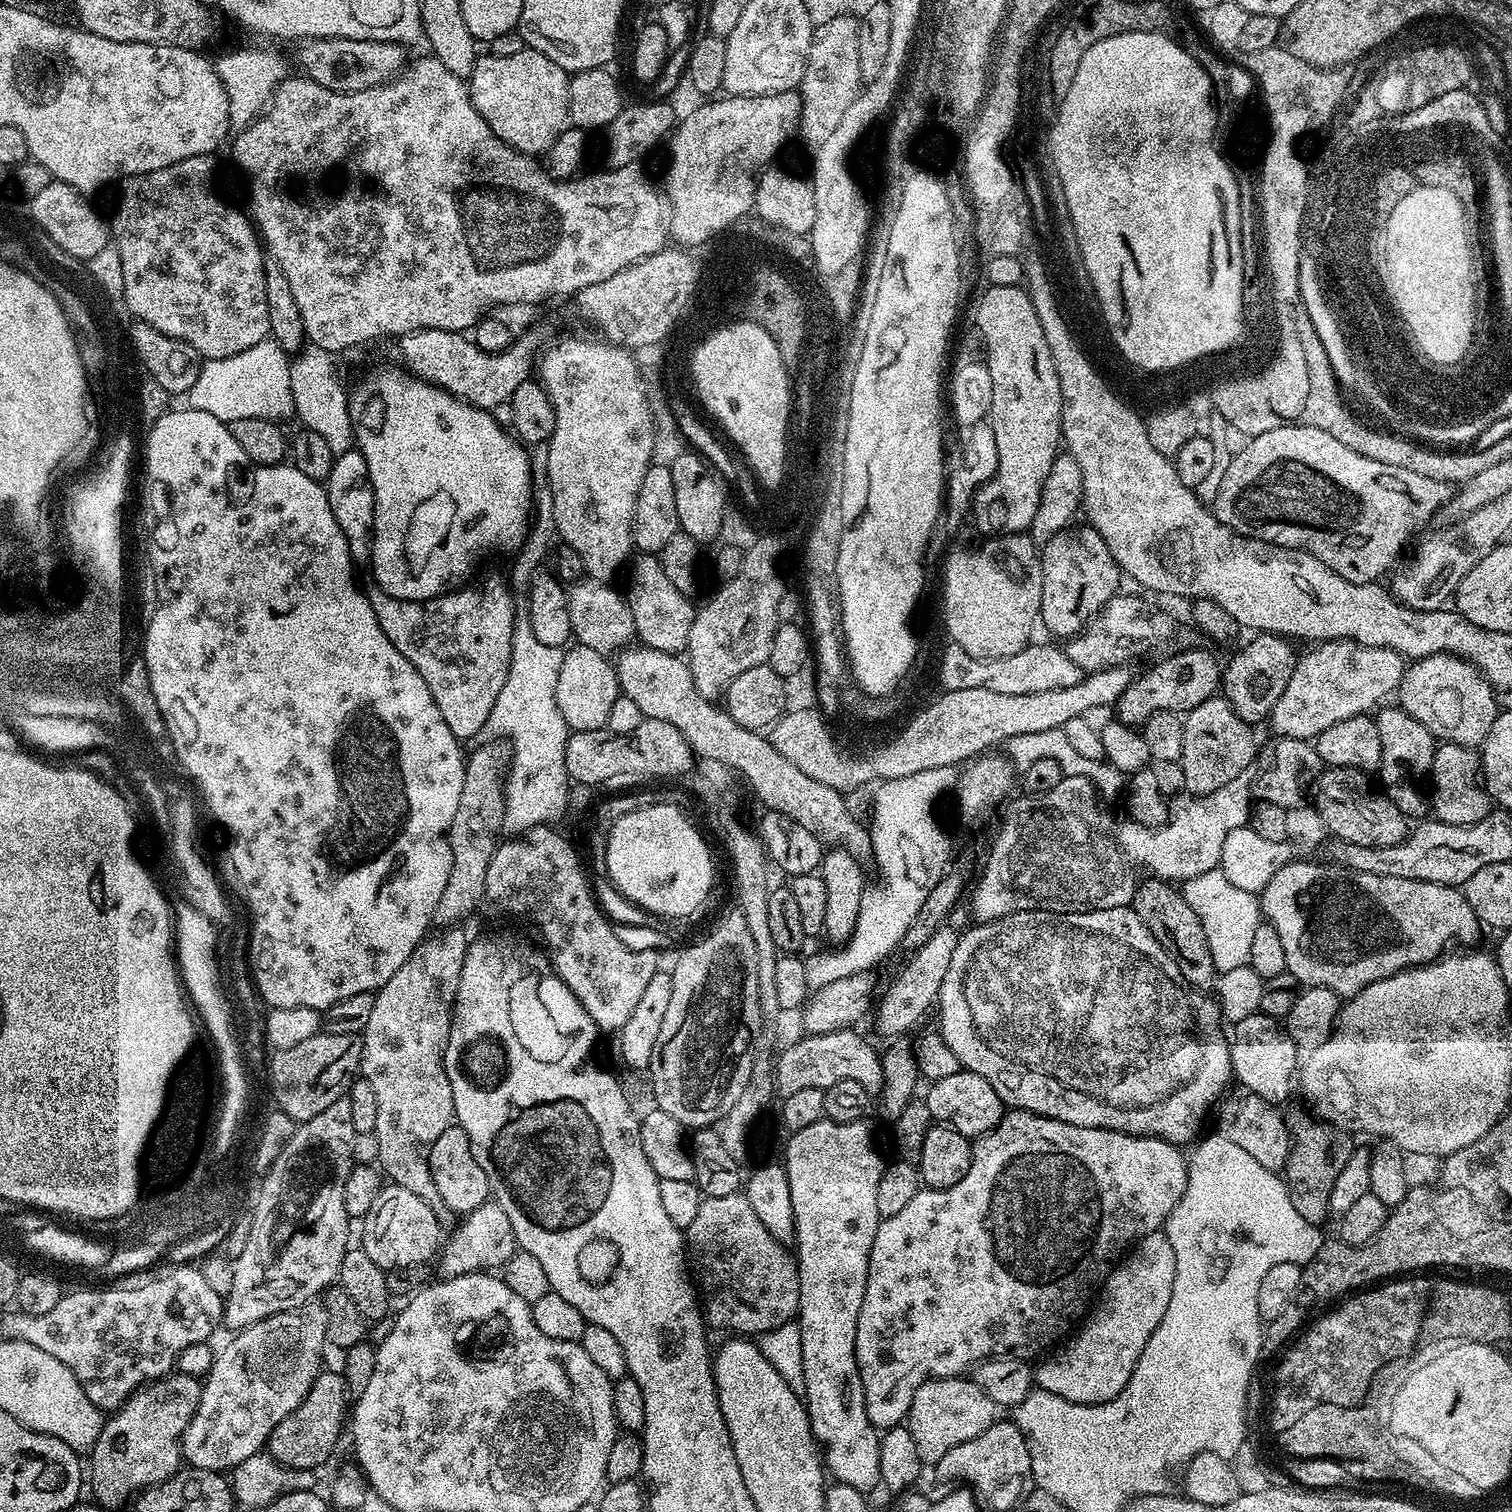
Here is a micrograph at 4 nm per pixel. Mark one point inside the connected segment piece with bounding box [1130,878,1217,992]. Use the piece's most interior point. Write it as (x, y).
(1164, 911)

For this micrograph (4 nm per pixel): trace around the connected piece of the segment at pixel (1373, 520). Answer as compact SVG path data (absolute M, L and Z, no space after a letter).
M1287 423L1283 426L1273 426L1268 428L1265 433L1251 437L1246 444L1248 445L1240 453L1235 453L1232 456L1230 468L1227 470L1222 484L1218 486L1217 496L1210 503L1218 522L1230 526L1235 532L1240 532L1244 536L1255 536L1258 540L1264 540L1267 544L1281 544L1283 548L1297 548L1303 552L1314 554L1314 558L1318 558L1318 562L1326 562L1326 566L1330 570L1334 570L1334 574L1342 574L1342 578L1355 584L1370 584L1379 581L1380 575L1395 562L1396 555L1403 548L1404 543L1435 512L1437 515L1454 495L1453 485L1446 480L1426 478L1414 470L1386 466L1386 462L1374 462L1374 458L1366 458L1362 454L1350 450L1350 446L1342 446L1342 442L1338 442L1338 438L1330 438L1330 434L1326 434L1326 430L1312 429L1310 426Z

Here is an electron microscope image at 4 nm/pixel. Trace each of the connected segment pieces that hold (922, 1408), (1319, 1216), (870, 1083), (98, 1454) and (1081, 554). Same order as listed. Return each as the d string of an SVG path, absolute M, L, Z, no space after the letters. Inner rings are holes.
M933 1378L918 1386L914 1402L910 1402L906 1426L914 1438L914 1446L918 1446L921 1465L935 1466L942 1458L942 1454L946 1454L946 1450L954 1450L954 1446L970 1442L970 1438L978 1438L982 1430L996 1423L996 1412L998 1405L971 1378Z
M1301 1108L1294 1109L1292 1113L1289 1111L1286 1116L1292 1145L1282 1176L1288 1186L1290 1202L1294 1202L1294 1210L1298 1210L1298 1214L1302 1214L1306 1222L1320 1226L1330 1216L1330 1194L1338 1174L1350 1161L1354 1142L1349 1133L1335 1128L1333 1124L1327 1124L1311 1111Z
M843 1028L837 1032L823 1032L817 1036L805 1035L804 1040L797 1044L792 1044L789 1048L779 1049L780 1057L774 1060L774 1092L777 1097L783 1098L794 1094L798 1090L807 1090L809 1086L815 1088L829 1088L834 1086L834 1082L849 1080L858 1082L869 1094L879 1093L882 1087L882 1073L880 1071L880 1056L872 1049L872 1044L868 1040L863 1040L852 1028Z
M177 1371L145 1384L127 1402L105 1419L90 1450L92 1496L101 1509L116 1508L133 1499L141 1488L170 1478L182 1467L180 1440L184 1437L196 1403L201 1381ZM104 1507L104 1508L103 1508Z
M1069 526L1054 534L1050 542L1042 546L1042 602L1039 623L1048 632L1067 638L1084 629L1085 624L1099 612L1100 607L1117 595L1116 588L1122 581L1122 573L1114 562L1102 534L1090 526Z

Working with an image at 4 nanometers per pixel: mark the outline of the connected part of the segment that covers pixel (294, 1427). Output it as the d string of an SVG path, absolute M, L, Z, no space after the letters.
M322 1370L311 1384L310 1390L306 1394L306 1398L290 1412L282 1421L278 1422L278 1426L271 1432L271 1436L266 1443L267 1453L282 1465L290 1465L294 1469L319 1469L330 1456L342 1430L342 1424L346 1422L348 1414L348 1405L346 1406L346 1398L348 1399L348 1391L341 1373L328 1372Z

